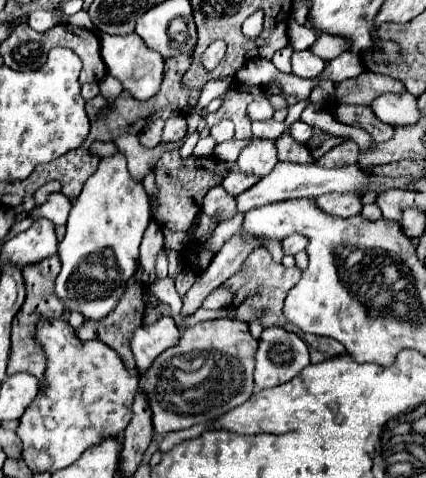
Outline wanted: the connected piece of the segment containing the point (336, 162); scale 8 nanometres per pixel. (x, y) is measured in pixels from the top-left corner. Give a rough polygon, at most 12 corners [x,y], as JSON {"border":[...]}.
{"border":[[345,141],[321,157],[321,167],[355,165],[359,147]]}

